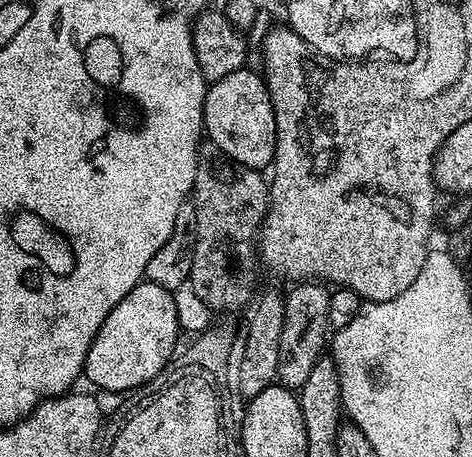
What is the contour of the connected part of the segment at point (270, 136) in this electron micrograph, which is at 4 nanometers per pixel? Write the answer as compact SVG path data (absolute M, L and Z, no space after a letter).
M248 66L241 67L219 81L209 83L205 89L203 105L203 131L208 142L217 146L218 152L232 159L242 169L265 169L275 157L275 109L271 105L269 90L264 78Z

